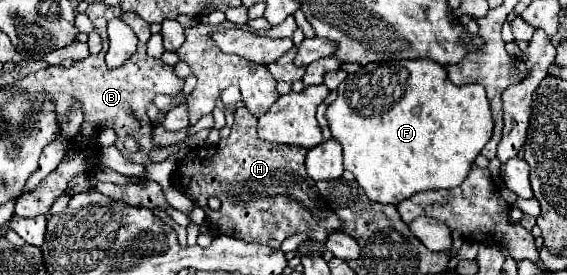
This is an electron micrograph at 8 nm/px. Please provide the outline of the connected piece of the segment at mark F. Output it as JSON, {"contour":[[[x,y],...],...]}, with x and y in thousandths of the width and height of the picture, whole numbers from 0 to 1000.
{"contour":[[[720,215],[720,222],[667,222],[667,229],[649,229],[642,244],[635,244],[628,265],[610,280],[610,302],[596,309],[596,345],[593,360],[578,382],[575,396],[575,440],[578,462],[586,476],[586,498],[603,527],[607,549],[607,615],[614,615],[624,651],[631,658],[631,673],[642,687],[646,709],[653,709],[653,724],[667,731],[667,738],[691,738],[702,745],[709,724],[737,702],[737,695],[758,695],[758,687],[797,687],[808,680],[808,665],[815,665],[815,651],[825,636],[829,600],[836,593],[836,578],[847,564],[850,535],[861,520],[861,505],[868,498],[868,411],[864,411],[864,382],[857,360],[857,331],[850,309],[801,309],[790,287],[790,265],[780,236],[765,229],[762,215]]]}

